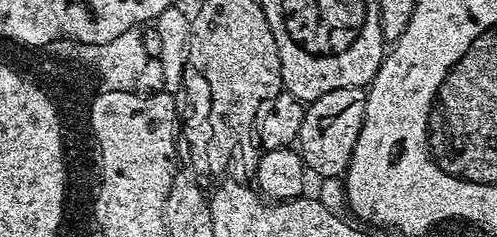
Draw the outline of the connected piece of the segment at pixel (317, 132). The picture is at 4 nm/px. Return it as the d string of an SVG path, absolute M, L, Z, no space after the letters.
M365 88L334 89L334 93L322 93L314 102L307 104L302 117L302 129L298 140L298 150L309 172L324 179L343 176L348 170L358 133L366 113L368 96Z

